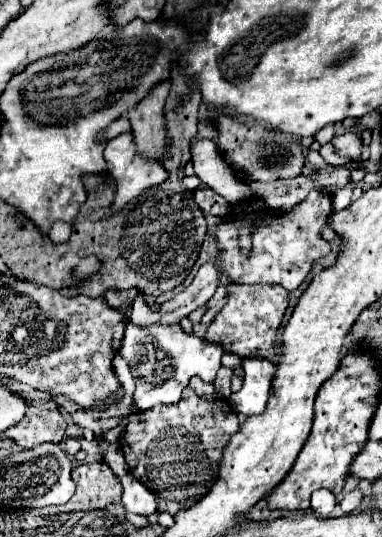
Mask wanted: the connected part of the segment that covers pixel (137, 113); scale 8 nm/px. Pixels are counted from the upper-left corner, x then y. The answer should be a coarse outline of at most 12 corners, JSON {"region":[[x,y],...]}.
{"region":[[156,84],[126,118],[142,156],[166,152],[164,102]]}

